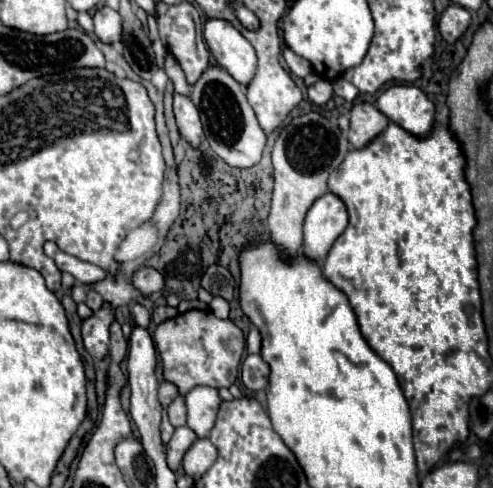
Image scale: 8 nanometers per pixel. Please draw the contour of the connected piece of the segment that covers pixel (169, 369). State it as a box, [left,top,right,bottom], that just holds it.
[154,310,244,426]

